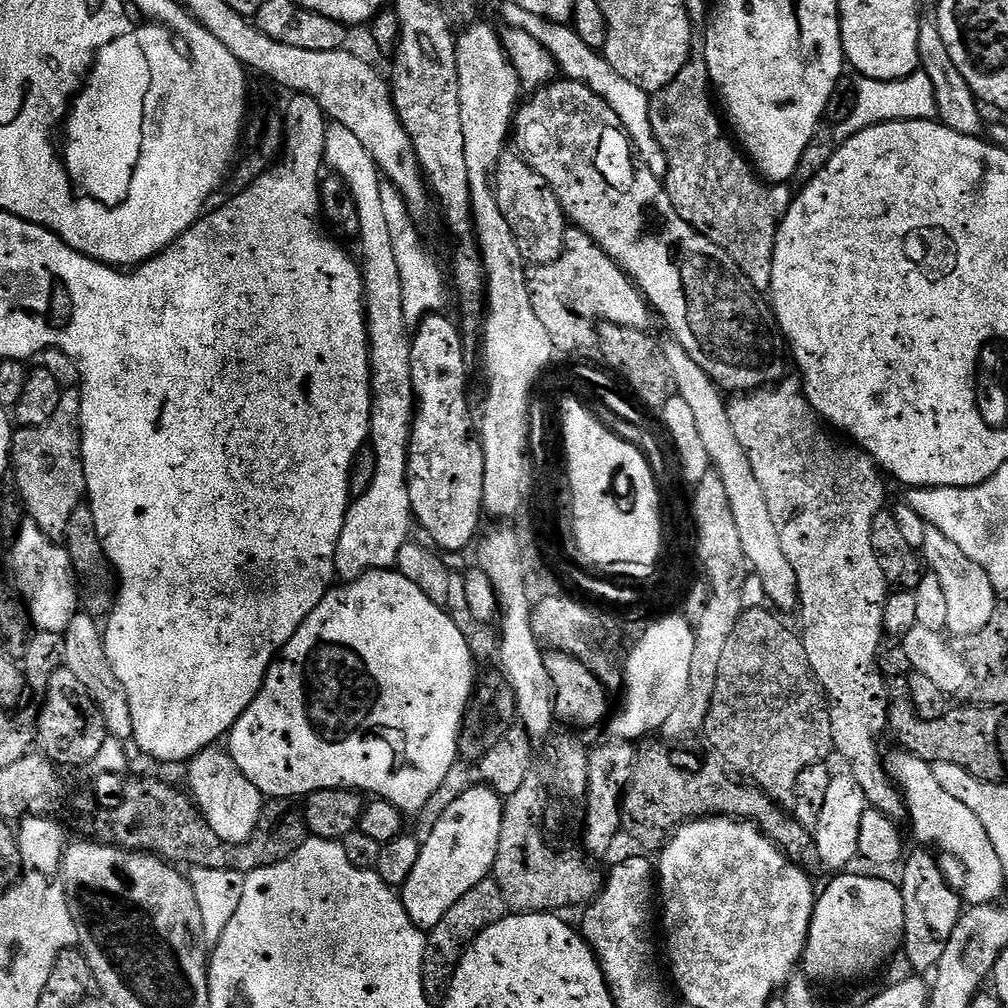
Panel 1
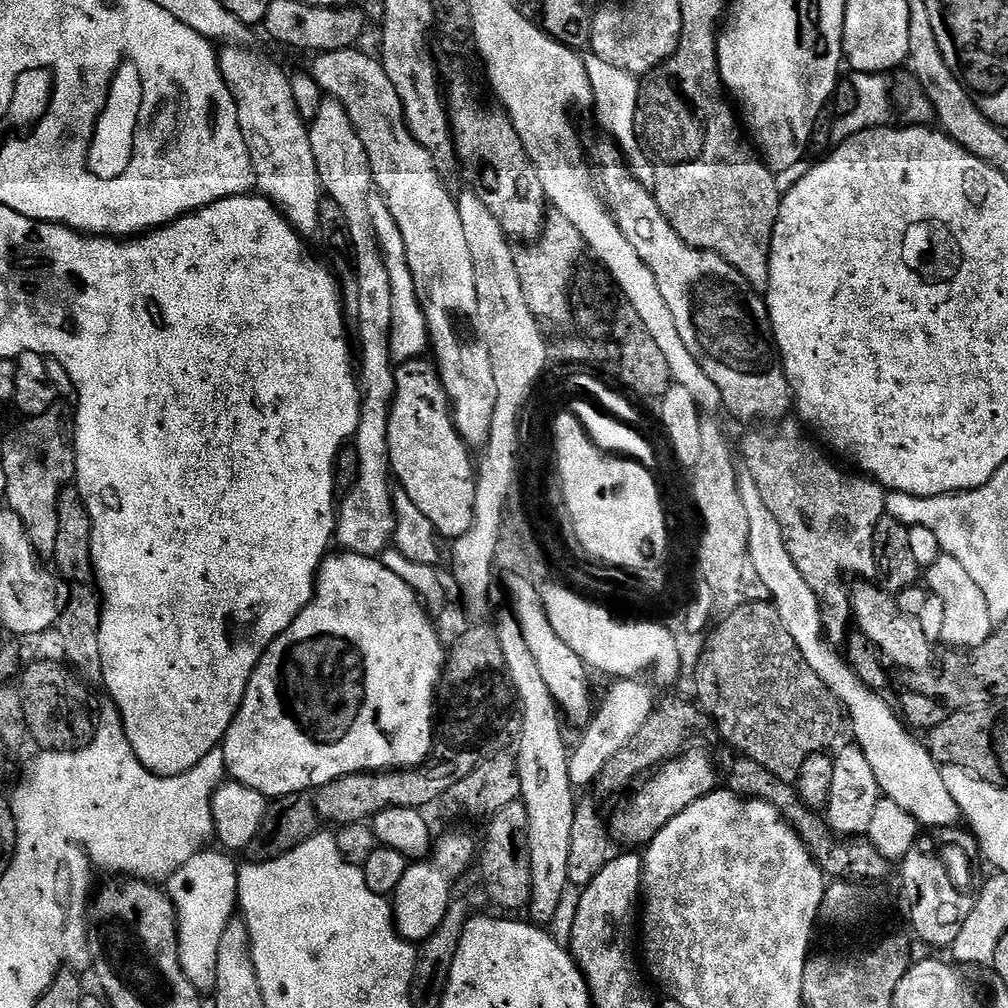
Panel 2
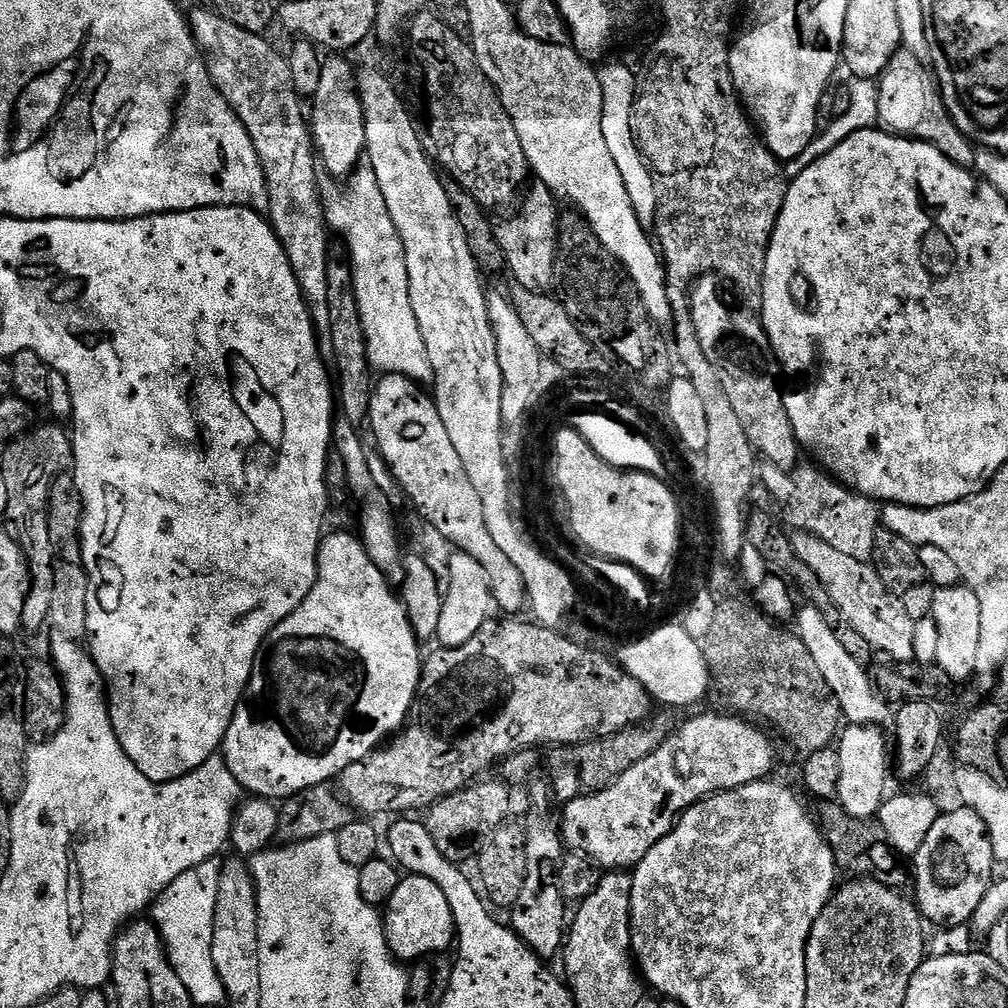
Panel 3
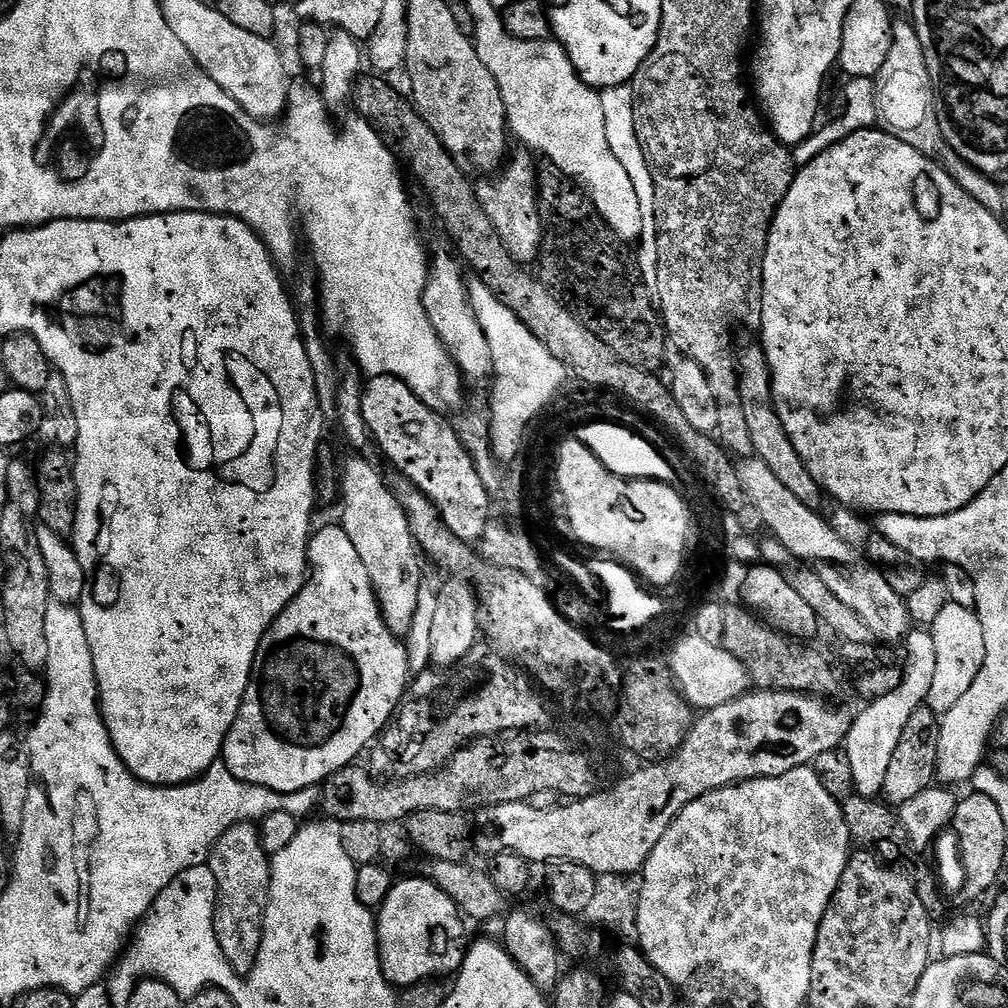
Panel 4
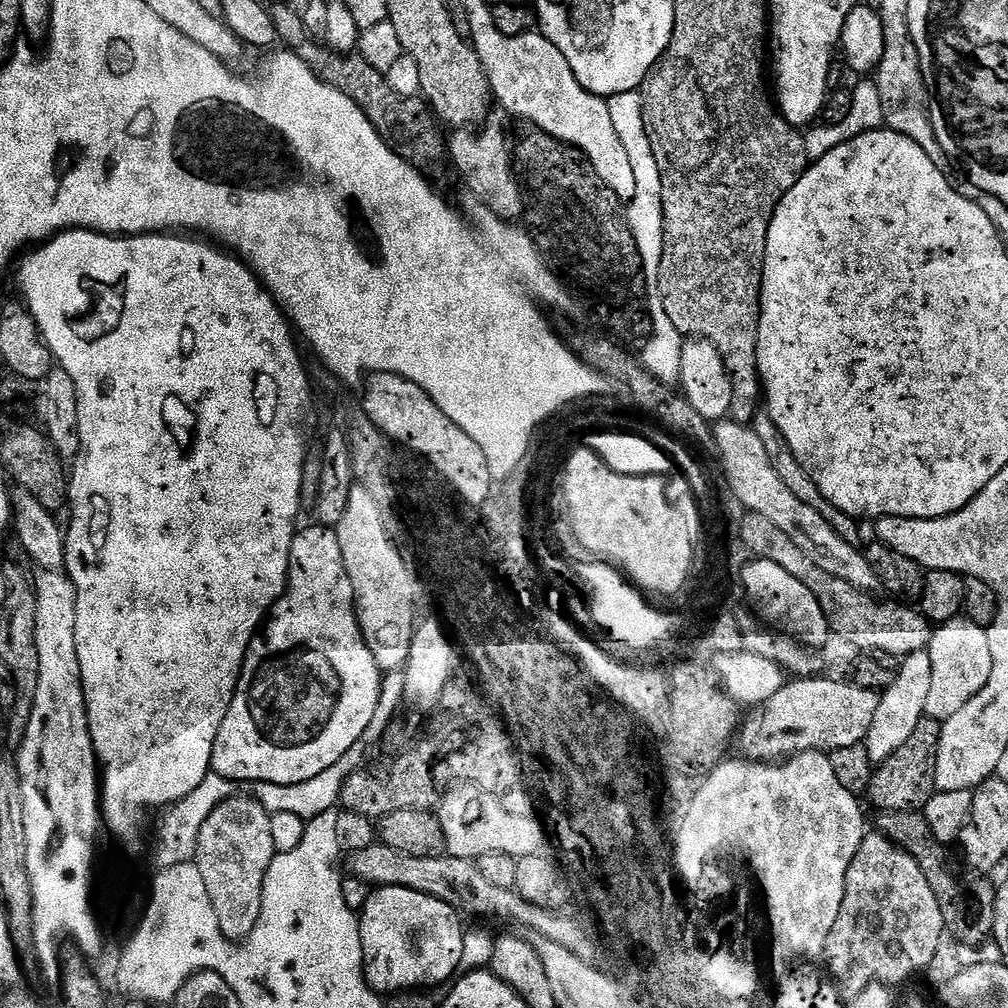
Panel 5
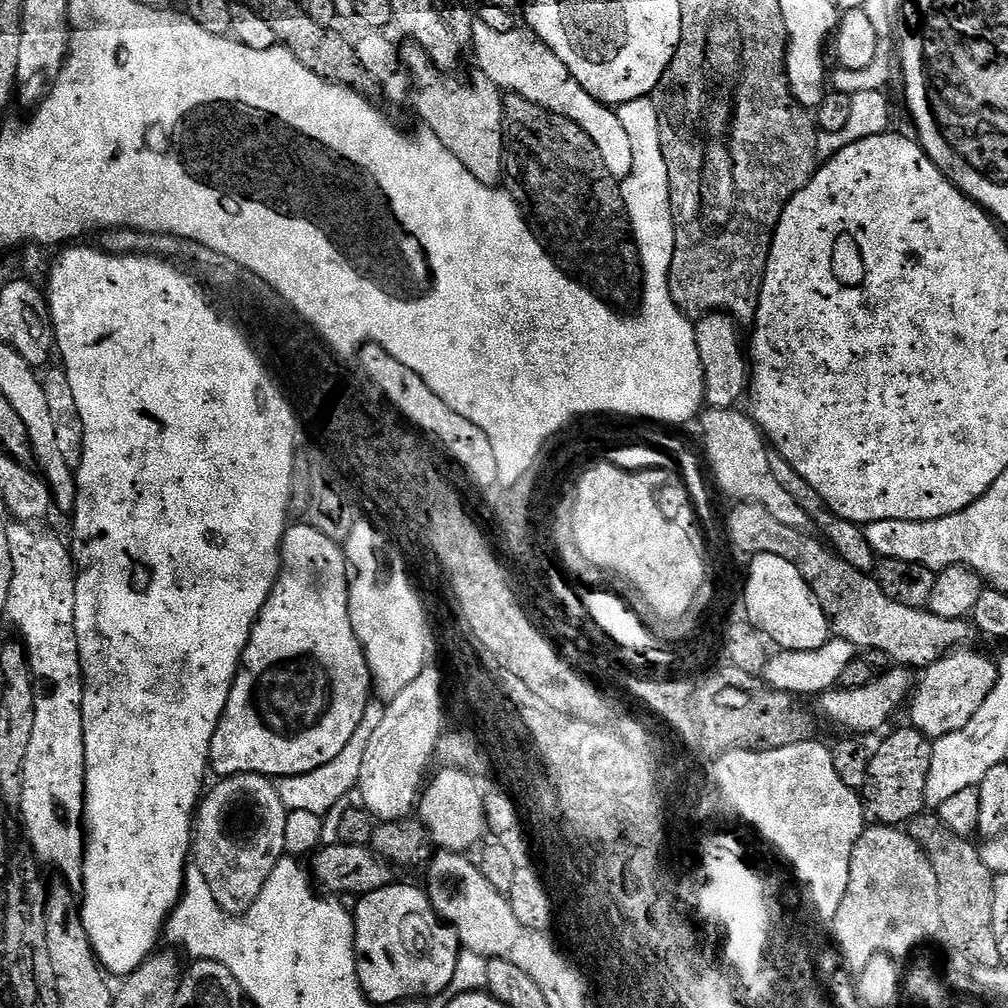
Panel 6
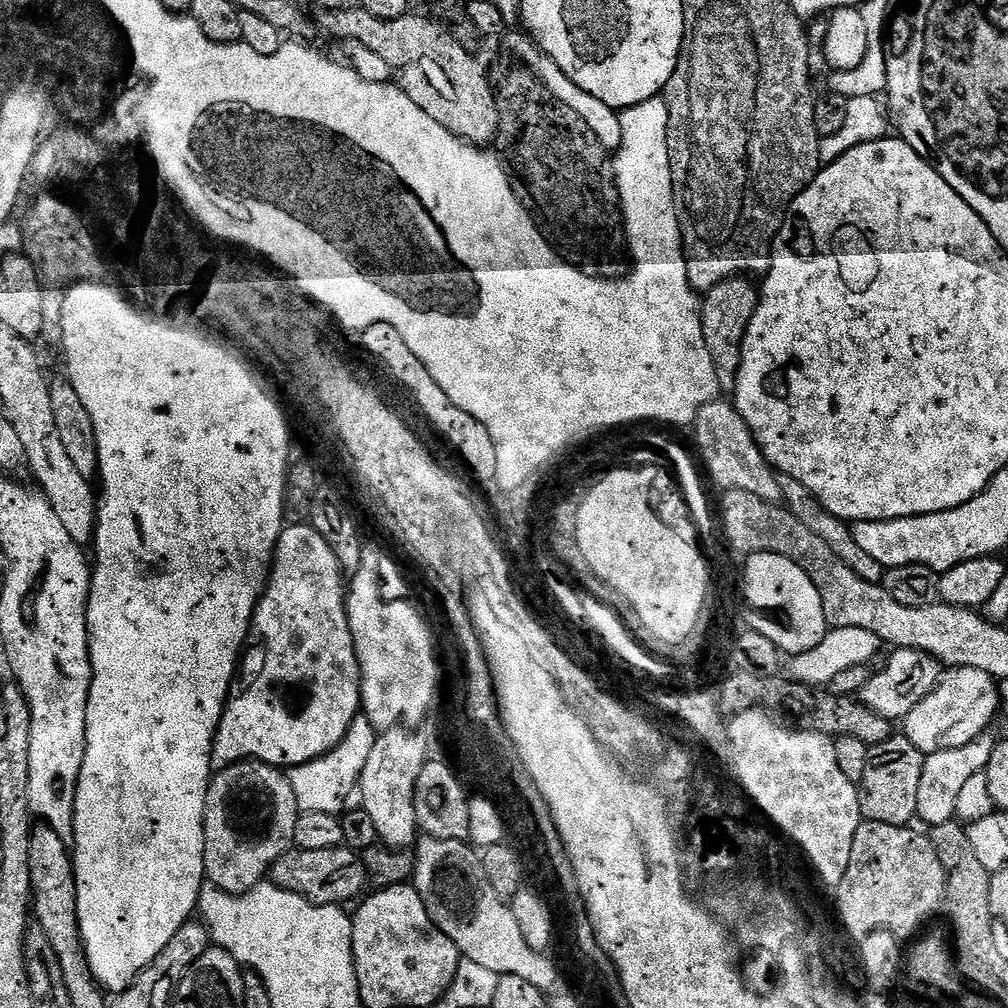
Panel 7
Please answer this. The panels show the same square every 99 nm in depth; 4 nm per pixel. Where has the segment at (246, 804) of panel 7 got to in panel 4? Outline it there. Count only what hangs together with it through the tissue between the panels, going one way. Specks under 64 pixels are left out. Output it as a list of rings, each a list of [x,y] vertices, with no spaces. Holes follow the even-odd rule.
[[[252,822],[230,826],[230,830],[218,838],[207,865],[217,883],[215,925],[218,944],[230,966],[245,977],[254,970],[262,946],[264,915],[272,881],[270,854],[262,846],[259,827]]]

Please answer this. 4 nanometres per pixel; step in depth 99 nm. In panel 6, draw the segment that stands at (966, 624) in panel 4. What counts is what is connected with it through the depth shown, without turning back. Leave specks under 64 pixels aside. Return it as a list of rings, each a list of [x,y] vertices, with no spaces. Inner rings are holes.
[[[953,650],[923,669],[921,676],[924,677],[921,680],[919,677],[918,687],[911,697],[911,727],[917,728],[933,742],[940,736],[954,734],[954,730],[962,730],[962,726],[974,718],[978,706],[986,702],[986,696],[996,685],[997,661],[980,652],[964,651],[968,650]]]

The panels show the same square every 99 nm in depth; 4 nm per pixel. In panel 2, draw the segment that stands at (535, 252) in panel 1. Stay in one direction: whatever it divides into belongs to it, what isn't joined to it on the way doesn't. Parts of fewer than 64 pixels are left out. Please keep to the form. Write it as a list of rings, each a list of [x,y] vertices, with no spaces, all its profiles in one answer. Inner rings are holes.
[[[458,61],[441,63],[439,70],[446,85],[448,120],[452,124],[456,158],[459,167],[464,167],[467,187],[486,202],[486,210],[498,218],[498,224],[513,241],[535,241],[544,230],[550,205],[542,190],[542,178],[538,178],[538,170],[526,154],[522,138],[518,138],[518,130],[514,130],[512,121],[503,111],[487,112],[480,105],[475,86]]]

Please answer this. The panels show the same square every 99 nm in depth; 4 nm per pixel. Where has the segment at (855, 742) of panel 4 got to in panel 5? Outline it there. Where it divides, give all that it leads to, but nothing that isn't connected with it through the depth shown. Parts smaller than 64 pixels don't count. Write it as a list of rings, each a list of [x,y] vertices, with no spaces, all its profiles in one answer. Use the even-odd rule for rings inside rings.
[[[927,650],[915,652],[899,661],[900,669],[895,669],[892,683],[884,689],[878,710],[874,710],[874,720],[864,739],[863,746],[868,751],[873,765],[879,766],[918,727],[918,722],[926,716],[926,697],[930,695],[930,654]]]

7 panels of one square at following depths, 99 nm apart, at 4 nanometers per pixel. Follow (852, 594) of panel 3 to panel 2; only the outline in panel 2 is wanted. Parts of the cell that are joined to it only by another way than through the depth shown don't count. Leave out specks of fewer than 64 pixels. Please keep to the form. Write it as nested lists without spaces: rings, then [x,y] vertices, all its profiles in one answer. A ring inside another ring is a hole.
[[[864,582],[860,589],[855,589],[852,597],[852,613],[855,625],[868,640],[869,644],[878,646],[889,661],[892,660],[904,672],[926,672],[933,667],[932,648],[934,641],[926,638],[919,618],[908,616],[883,587],[872,582]]]

